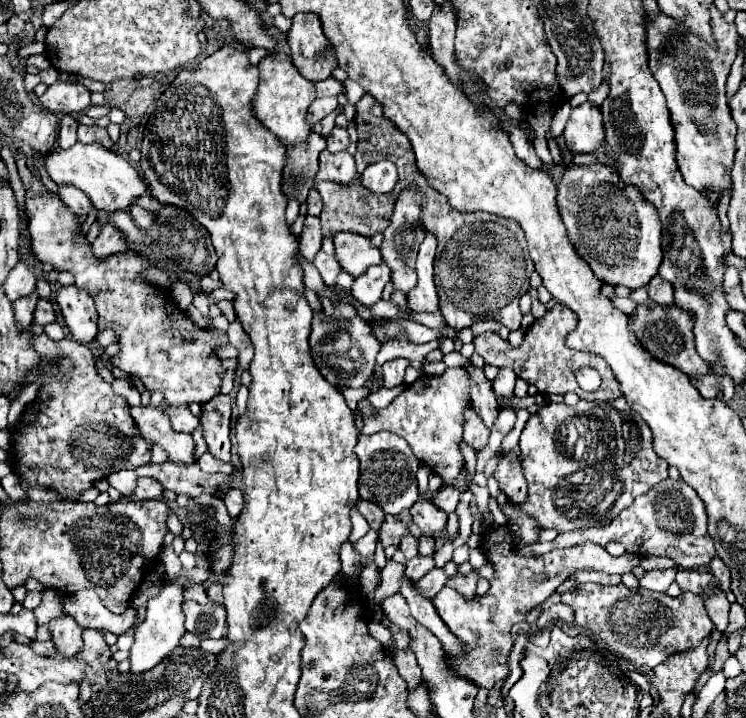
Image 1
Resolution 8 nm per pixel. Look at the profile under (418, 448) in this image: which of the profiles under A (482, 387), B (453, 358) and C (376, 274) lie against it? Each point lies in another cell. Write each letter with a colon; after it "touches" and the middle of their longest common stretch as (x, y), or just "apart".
A: touches (469, 385)
B: touches (455, 367)
C: apart

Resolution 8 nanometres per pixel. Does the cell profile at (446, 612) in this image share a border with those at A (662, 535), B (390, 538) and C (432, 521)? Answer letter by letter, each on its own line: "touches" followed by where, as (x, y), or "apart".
A: touches (559, 548)
B: apart
C: apart

